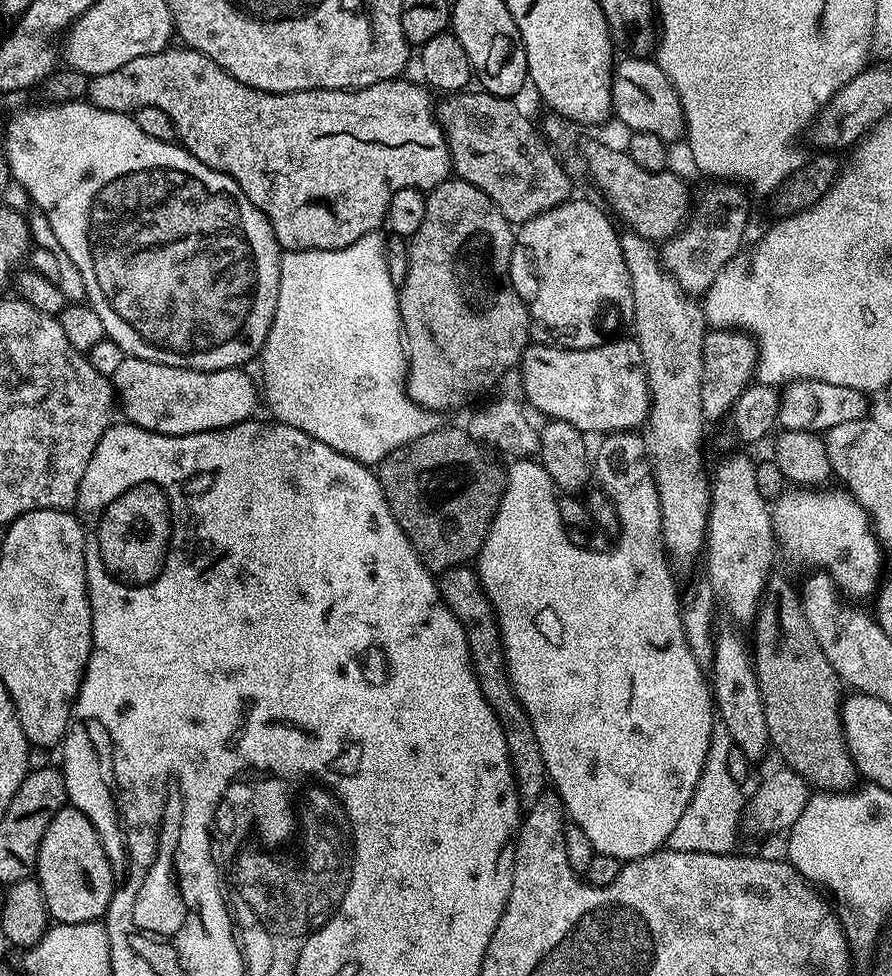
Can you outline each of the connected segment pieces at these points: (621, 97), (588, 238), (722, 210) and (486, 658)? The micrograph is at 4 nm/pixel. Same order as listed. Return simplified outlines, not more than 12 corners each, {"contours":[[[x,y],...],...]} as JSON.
{"contours":[[[652,58],[612,70],[612,111],[632,132],[685,135],[682,102]],[[565,200],[518,228],[530,320],[556,348],[631,325],[621,233]],[[720,182],[659,249],[689,294],[745,247],[749,193]],[[475,567],[439,573],[460,619],[478,686],[500,719],[525,805],[548,771],[514,694],[500,624]]]}

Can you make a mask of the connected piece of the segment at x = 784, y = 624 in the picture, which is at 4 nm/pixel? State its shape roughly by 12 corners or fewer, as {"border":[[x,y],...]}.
{"border":[[769,576],[754,665],[771,747],[813,789],[858,773],[797,585]]}

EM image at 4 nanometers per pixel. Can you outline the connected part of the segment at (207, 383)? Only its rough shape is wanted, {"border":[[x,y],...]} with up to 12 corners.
{"border":[[126,356],[123,419],[164,436],[257,415],[243,367],[203,372]]}

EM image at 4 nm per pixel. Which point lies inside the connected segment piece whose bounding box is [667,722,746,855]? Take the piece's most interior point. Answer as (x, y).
(709, 825)

